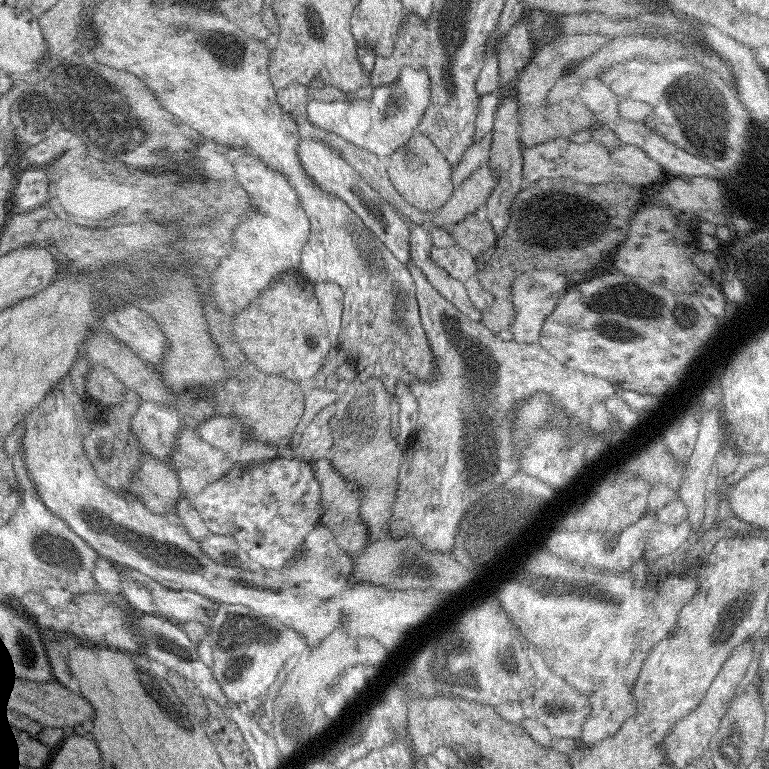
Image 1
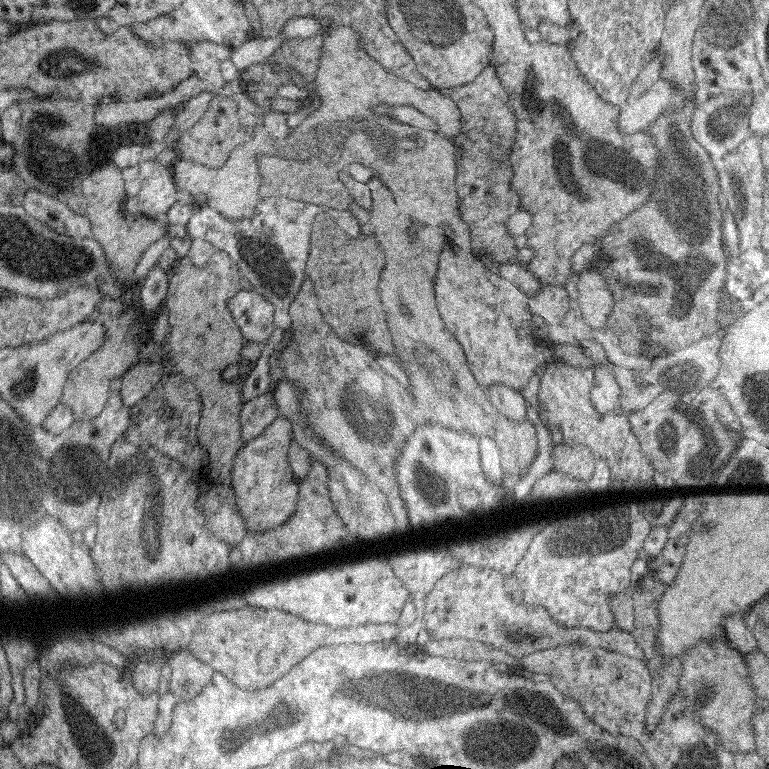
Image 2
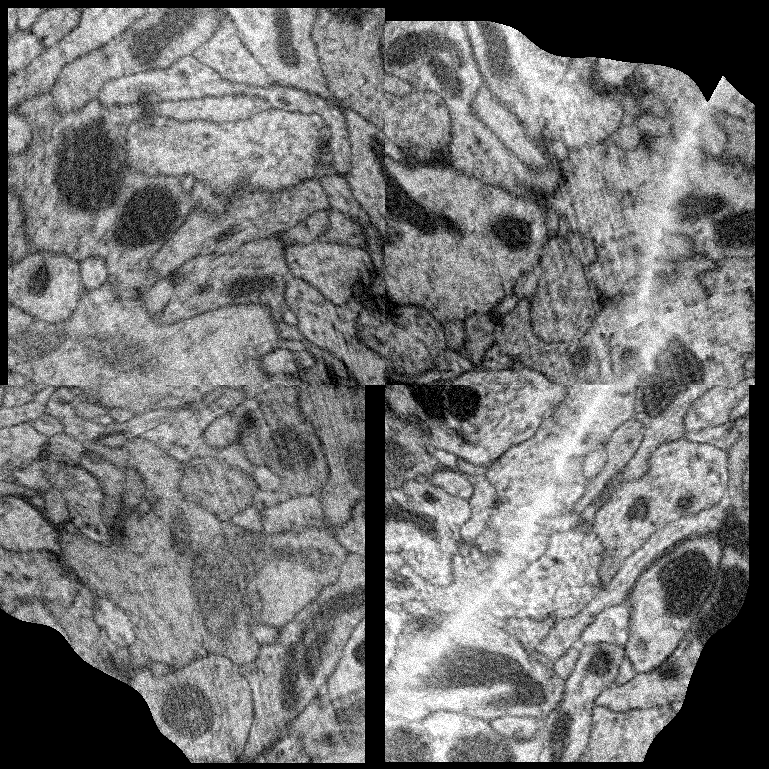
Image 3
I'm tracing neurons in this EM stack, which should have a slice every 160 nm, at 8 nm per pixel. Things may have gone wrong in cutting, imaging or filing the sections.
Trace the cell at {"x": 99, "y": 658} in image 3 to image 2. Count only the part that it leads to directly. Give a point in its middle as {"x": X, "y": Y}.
{"x": 273, "y": 7}

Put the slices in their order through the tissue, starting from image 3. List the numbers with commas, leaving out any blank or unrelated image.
3, 2, 1

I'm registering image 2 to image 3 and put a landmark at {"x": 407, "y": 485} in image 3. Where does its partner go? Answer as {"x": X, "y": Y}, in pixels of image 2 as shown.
{"x": 438, "y": 316}

